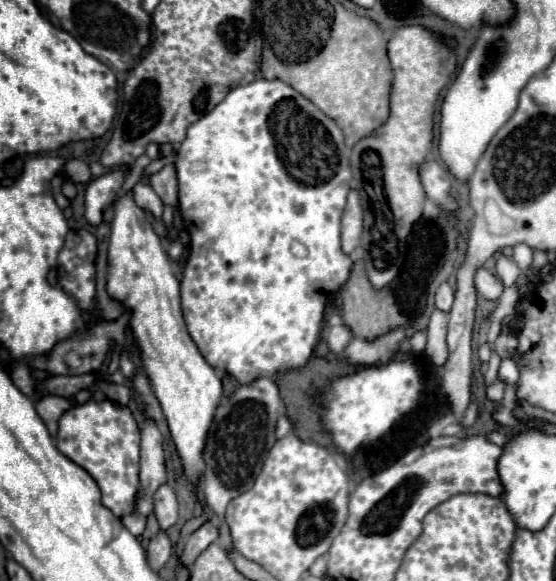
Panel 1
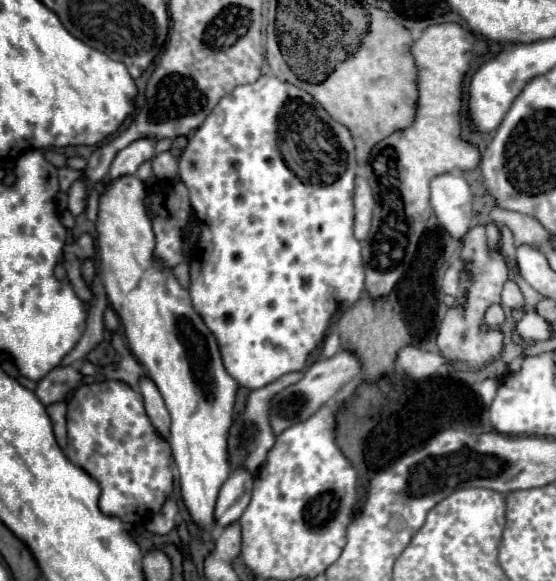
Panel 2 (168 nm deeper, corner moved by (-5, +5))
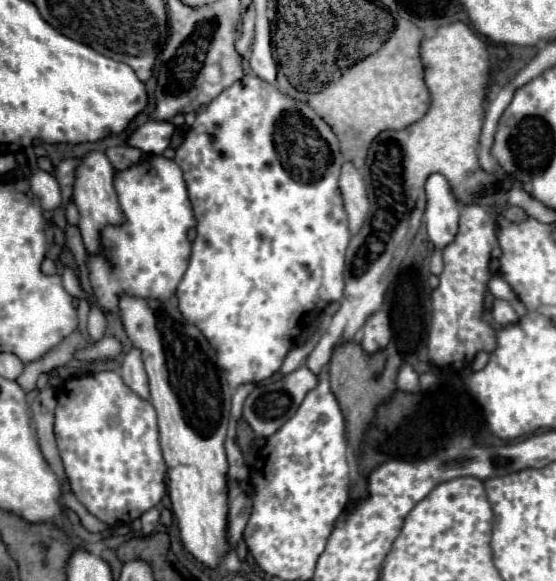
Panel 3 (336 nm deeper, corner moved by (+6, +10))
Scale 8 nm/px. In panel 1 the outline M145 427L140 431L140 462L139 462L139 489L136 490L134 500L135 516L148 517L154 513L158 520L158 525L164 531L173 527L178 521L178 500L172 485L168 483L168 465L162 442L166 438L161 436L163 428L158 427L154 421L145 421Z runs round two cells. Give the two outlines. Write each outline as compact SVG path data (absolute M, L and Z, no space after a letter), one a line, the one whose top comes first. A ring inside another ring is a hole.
M145 421L145 427L140 431L140 462L139 462L139 489L136 490L136 498L134 500L135 516L148 517L154 513L155 494L159 487L168 484L168 465L162 442L166 438L161 436L163 428L158 427L154 421Z
M169 483L159 487L155 494L154 514L158 525L164 531L173 527L178 521L178 500Z

